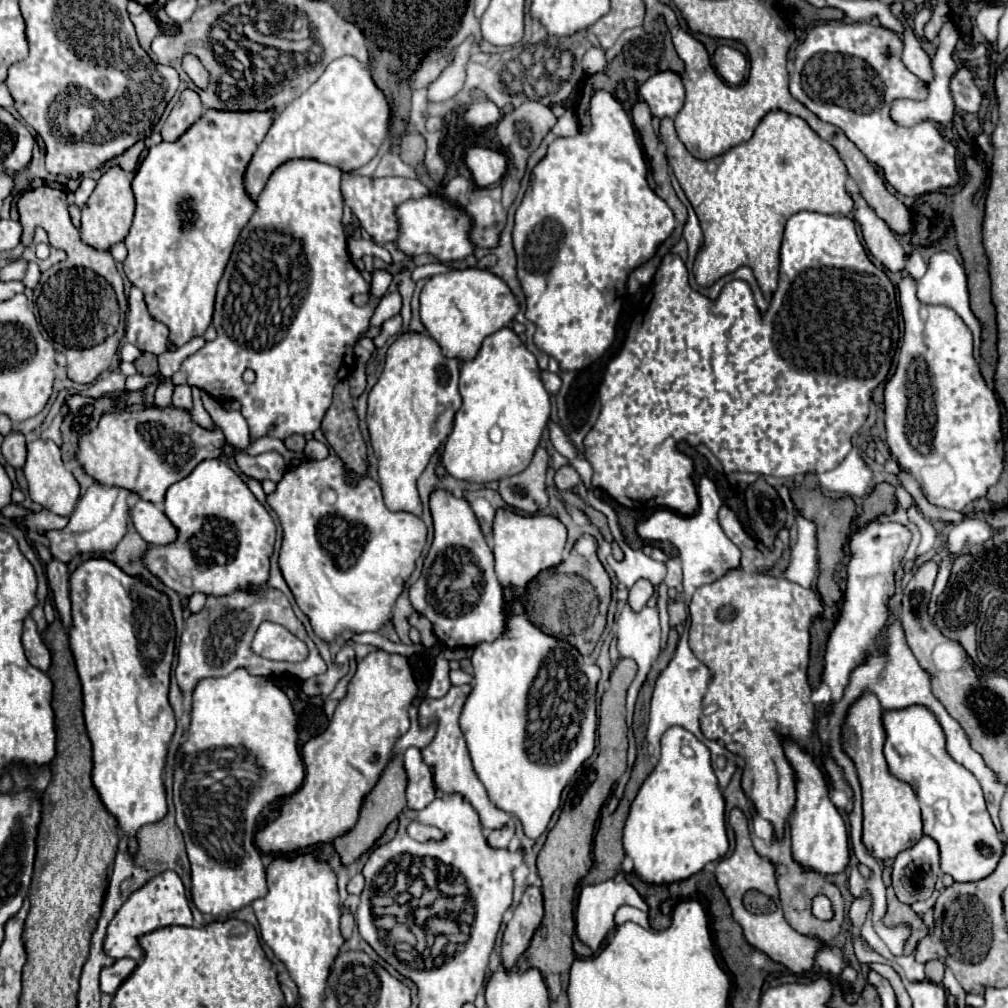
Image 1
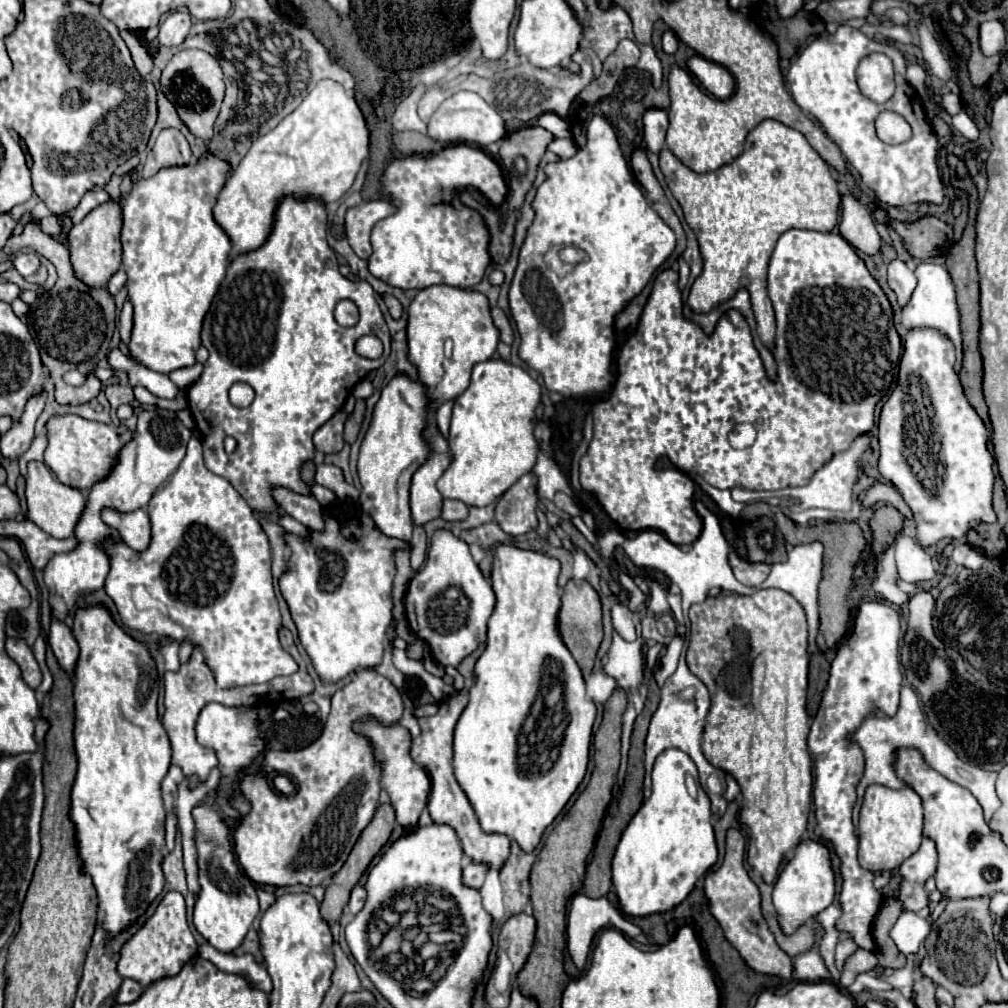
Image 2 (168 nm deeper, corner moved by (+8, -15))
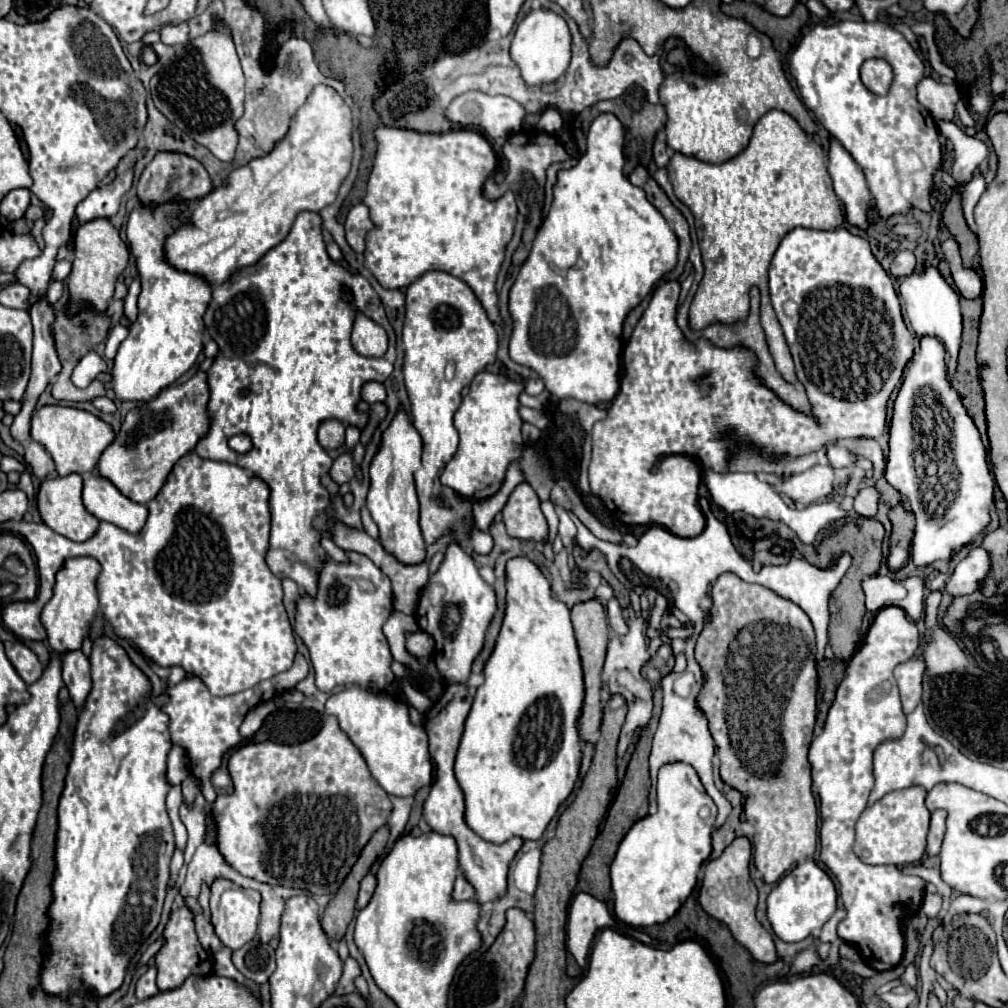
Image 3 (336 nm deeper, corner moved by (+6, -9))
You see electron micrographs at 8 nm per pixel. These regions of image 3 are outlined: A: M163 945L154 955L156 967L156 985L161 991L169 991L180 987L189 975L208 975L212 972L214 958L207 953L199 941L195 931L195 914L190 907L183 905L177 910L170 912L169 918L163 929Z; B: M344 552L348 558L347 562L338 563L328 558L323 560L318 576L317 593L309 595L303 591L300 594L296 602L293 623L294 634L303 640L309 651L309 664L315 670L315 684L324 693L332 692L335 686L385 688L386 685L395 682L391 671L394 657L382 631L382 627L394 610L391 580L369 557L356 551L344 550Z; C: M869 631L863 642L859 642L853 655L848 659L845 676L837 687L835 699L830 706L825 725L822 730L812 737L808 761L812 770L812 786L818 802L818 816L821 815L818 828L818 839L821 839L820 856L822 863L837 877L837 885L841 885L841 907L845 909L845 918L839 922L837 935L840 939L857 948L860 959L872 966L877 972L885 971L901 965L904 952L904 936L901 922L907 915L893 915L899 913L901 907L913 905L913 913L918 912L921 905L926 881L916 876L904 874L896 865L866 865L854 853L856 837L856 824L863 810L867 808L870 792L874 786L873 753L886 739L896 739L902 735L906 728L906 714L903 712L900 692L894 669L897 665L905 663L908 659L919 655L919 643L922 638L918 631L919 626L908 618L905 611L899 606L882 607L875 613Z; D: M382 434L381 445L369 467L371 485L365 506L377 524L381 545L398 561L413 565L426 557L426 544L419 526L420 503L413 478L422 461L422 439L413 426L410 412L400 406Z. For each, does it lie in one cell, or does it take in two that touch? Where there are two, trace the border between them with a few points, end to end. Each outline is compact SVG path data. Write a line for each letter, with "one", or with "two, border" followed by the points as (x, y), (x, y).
A: one
B: one
C: one
D: one

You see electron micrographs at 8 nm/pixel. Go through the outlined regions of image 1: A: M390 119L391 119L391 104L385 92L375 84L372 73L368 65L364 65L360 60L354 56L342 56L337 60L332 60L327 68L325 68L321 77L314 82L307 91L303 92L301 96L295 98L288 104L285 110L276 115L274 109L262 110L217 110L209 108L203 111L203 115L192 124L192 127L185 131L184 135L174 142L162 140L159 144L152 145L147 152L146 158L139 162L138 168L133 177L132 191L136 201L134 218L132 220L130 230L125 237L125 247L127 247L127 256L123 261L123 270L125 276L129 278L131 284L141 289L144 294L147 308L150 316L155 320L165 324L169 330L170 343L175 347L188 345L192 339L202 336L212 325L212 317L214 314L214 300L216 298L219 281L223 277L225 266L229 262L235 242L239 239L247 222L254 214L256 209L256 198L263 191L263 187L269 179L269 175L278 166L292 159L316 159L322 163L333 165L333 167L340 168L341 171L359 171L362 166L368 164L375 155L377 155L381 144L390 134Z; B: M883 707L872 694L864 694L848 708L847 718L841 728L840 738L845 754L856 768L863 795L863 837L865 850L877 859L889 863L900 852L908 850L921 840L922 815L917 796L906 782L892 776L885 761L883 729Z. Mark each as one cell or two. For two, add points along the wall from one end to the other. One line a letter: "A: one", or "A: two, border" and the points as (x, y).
A: two, border (276, 115), (264, 138), (252, 153), (252, 157), (244, 171), (245, 190), (255, 199)
B: one

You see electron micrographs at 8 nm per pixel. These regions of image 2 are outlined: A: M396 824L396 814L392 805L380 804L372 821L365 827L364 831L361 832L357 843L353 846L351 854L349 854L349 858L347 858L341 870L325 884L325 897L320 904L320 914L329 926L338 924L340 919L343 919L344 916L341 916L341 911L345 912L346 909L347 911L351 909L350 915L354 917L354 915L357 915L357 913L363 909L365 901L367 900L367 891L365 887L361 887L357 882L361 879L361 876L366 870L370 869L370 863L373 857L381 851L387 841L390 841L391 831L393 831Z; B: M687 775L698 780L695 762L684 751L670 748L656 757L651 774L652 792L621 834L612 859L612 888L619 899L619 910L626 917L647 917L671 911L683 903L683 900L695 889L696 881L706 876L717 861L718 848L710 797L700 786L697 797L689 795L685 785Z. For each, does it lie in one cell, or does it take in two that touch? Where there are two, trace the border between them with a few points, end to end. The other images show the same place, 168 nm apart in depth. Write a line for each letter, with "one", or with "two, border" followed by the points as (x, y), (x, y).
A: two, border (356, 883), (350, 892), (345, 905), (346, 908)
B: one

